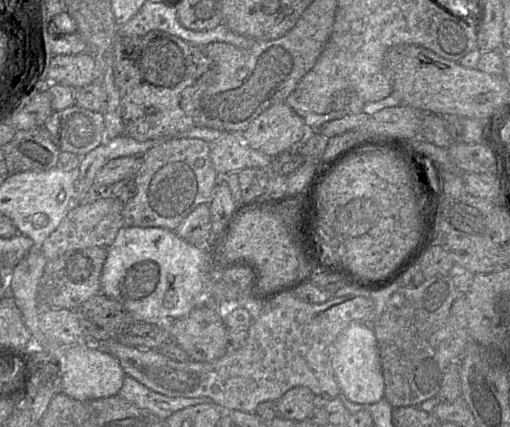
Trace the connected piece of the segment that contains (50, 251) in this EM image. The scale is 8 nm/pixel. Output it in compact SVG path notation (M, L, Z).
M116 198L100 199L69 210L42 245L42 253L46 260L54 260L70 250L93 246L108 247L114 241L118 230L124 226L123 205Z

